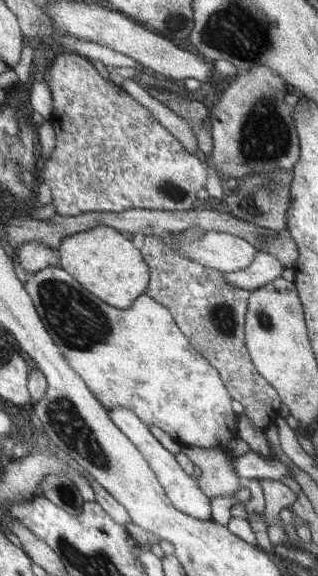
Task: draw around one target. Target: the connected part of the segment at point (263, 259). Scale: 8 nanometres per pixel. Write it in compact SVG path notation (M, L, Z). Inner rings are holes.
M257 252L253 261L244 270L226 273L224 276L234 286L246 290L256 290L258 287L271 283L274 279L281 278L284 265L267 252Z

